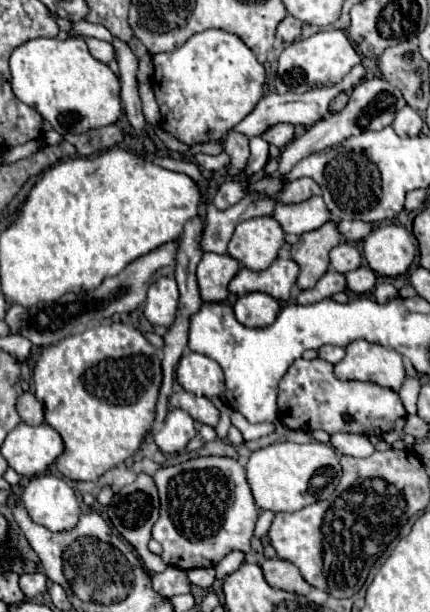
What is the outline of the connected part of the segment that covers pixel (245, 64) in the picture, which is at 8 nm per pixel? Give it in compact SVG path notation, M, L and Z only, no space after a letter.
M224 30L194 34L174 52L154 54L152 62L152 88L162 114L160 126L188 146L202 142L202 138L222 138L256 108L264 94L264 66L238 36Z

